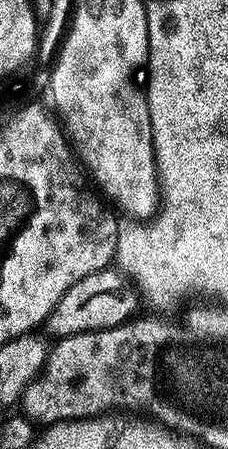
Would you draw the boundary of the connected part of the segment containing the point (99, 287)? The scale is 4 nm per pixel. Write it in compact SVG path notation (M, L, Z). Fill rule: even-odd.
M108 266L102 272L89 274L89 278L81 278L81 282L65 290L61 302L57 302L57 306L47 315L46 335L51 338L62 338L82 332L114 328L132 316L136 308L137 296L132 287L114 267Z

